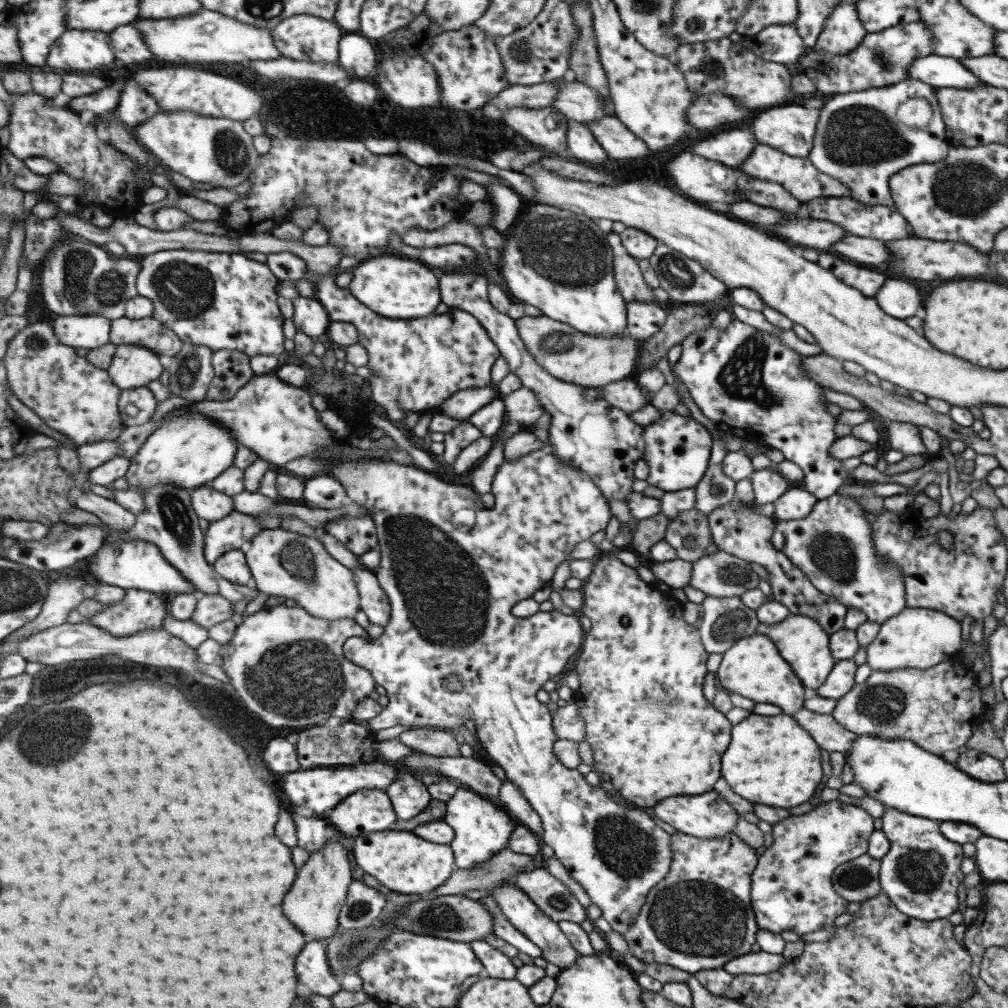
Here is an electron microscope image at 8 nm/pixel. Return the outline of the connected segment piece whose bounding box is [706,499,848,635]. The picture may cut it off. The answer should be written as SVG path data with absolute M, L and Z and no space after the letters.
M737 499L714 508L706 517L710 537L718 551L747 563L758 564L765 569L771 587L769 599L783 604L790 614L811 617L828 635L843 629L844 616L848 608L815 589L805 574L771 545L775 520L761 516L758 512L754 512L750 504L741 503Z

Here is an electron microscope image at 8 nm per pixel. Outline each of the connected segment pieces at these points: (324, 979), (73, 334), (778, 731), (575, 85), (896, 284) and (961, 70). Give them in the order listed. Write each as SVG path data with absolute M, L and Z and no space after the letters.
M313 940L307 944L299 958L299 980L311 994L332 997L341 990L341 984L328 965L326 947L324 940Z
M98 314L91 316L52 316L55 333L63 344L88 351L111 343L113 320Z
M749 714L731 728L731 742L721 756L721 776L737 796L749 802L788 810L813 796L821 780L819 756L817 744L791 716Z
M566 77L559 79L557 93L559 94L555 96L550 107L559 111L568 121L585 124L607 116L601 95L597 95L594 89L578 81L572 81Z
M887 280L872 297L887 316L899 320L913 316L919 306L917 288L903 280Z
M929 54L911 62L907 79L917 80L933 88L969 89L984 84L957 59Z

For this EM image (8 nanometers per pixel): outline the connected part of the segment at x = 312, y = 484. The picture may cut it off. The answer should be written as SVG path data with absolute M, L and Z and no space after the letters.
M321 475L305 481L304 500L306 504L321 509L337 509L343 506L348 494L335 477Z

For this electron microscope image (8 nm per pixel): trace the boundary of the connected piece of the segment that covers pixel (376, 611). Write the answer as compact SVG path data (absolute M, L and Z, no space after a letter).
M364 565L353 569L353 572L362 597L361 610L367 614L372 624L385 628L392 617L392 606L389 596L381 587L378 576Z

